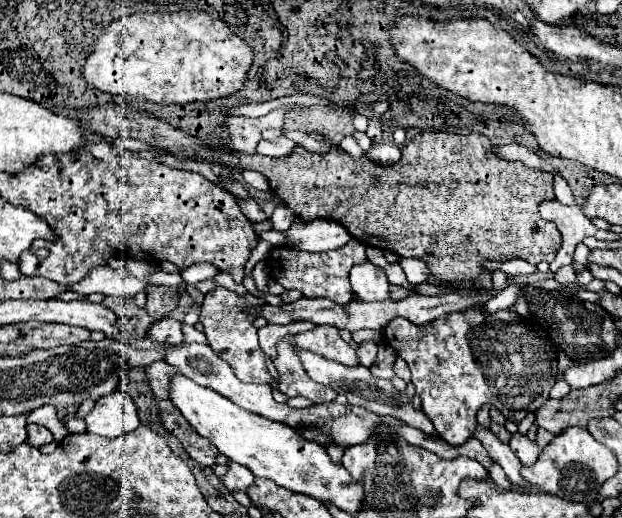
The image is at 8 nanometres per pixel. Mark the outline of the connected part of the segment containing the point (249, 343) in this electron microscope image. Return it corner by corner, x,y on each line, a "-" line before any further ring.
216,287
214,291
210,291
202,303
200,323
204,325
208,345
230,365
238,379
245,383
269,384
272,381
272,375
266,369
266,355
258,345
258,335
254,327
256,315
250,313
252,307
264,307
264,305
266,301
262,297
252,297
250,293
238,295
224,287

